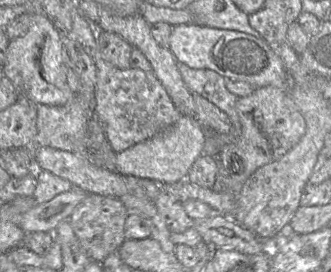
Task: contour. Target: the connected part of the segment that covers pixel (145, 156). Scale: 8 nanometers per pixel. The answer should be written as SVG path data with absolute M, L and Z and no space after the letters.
M181 116L178 121L152 138L117 153L116 172L163 183L183 181L186 179L193 162L203 154L205 139L206 129L195 118Z

